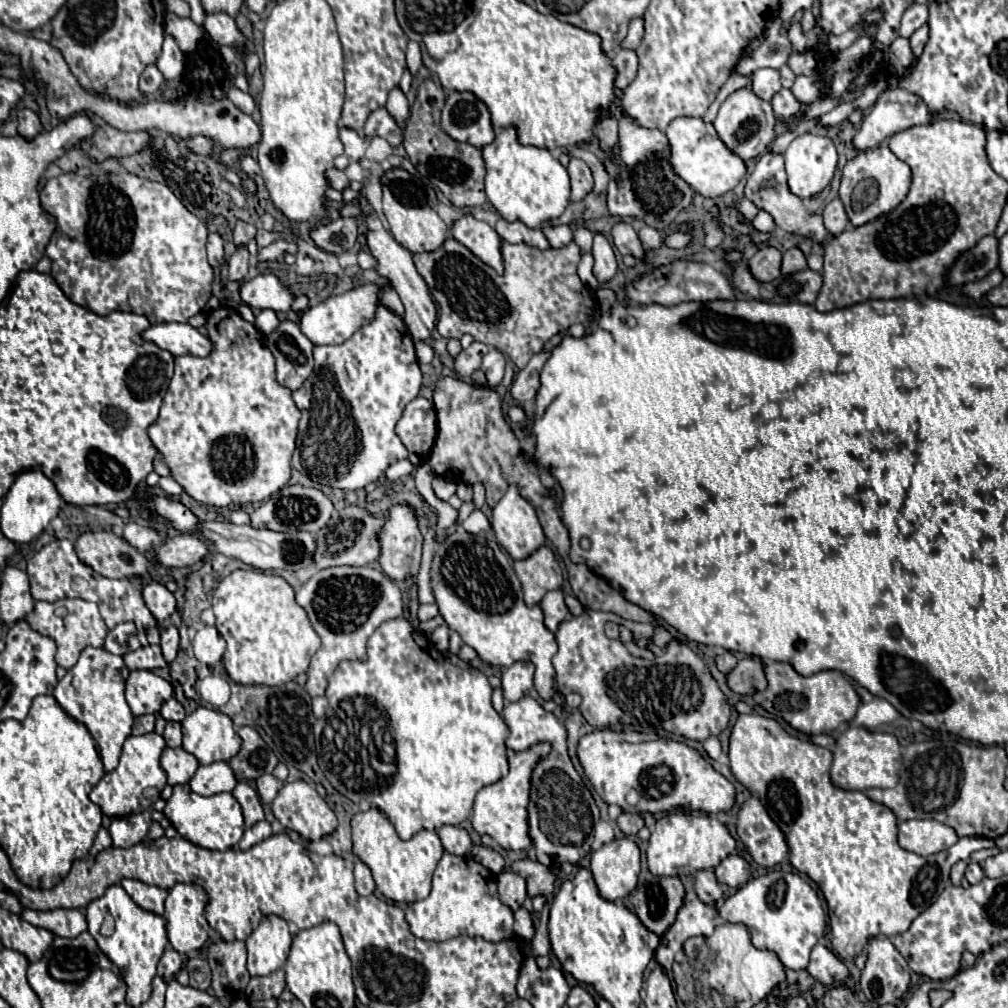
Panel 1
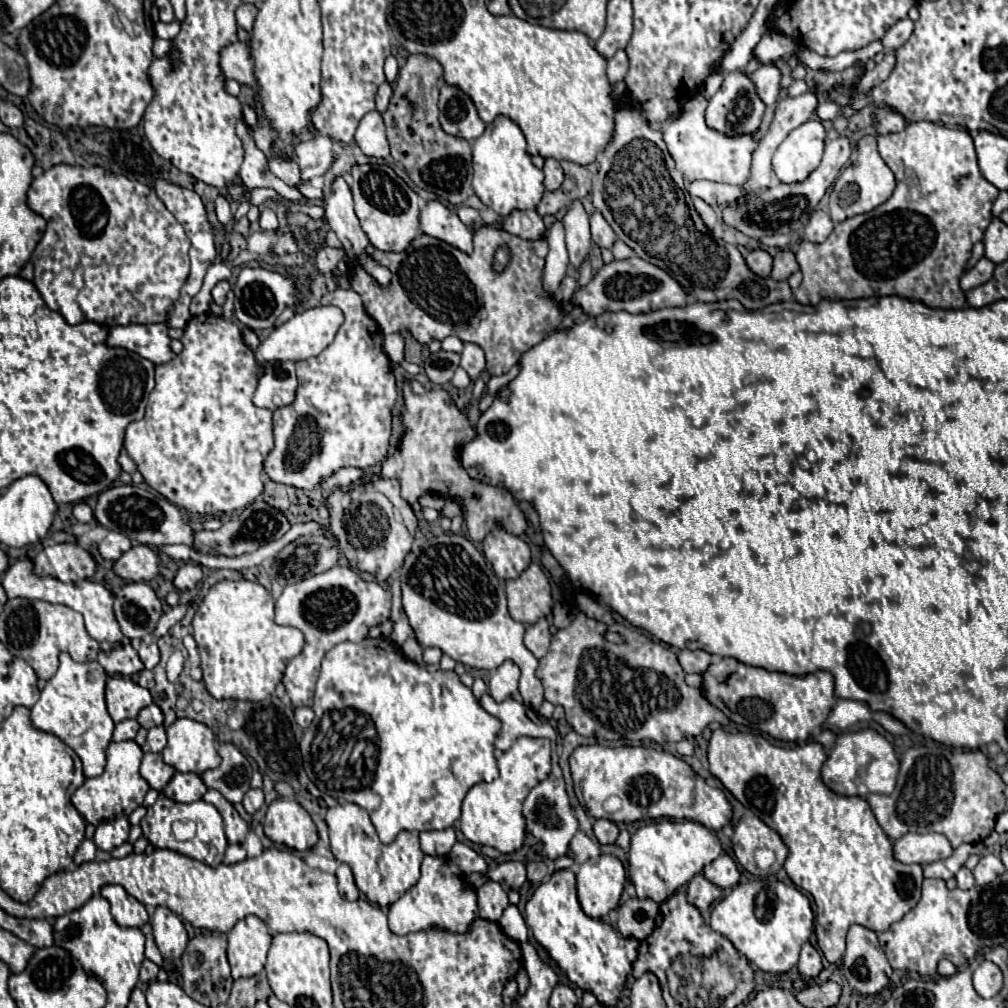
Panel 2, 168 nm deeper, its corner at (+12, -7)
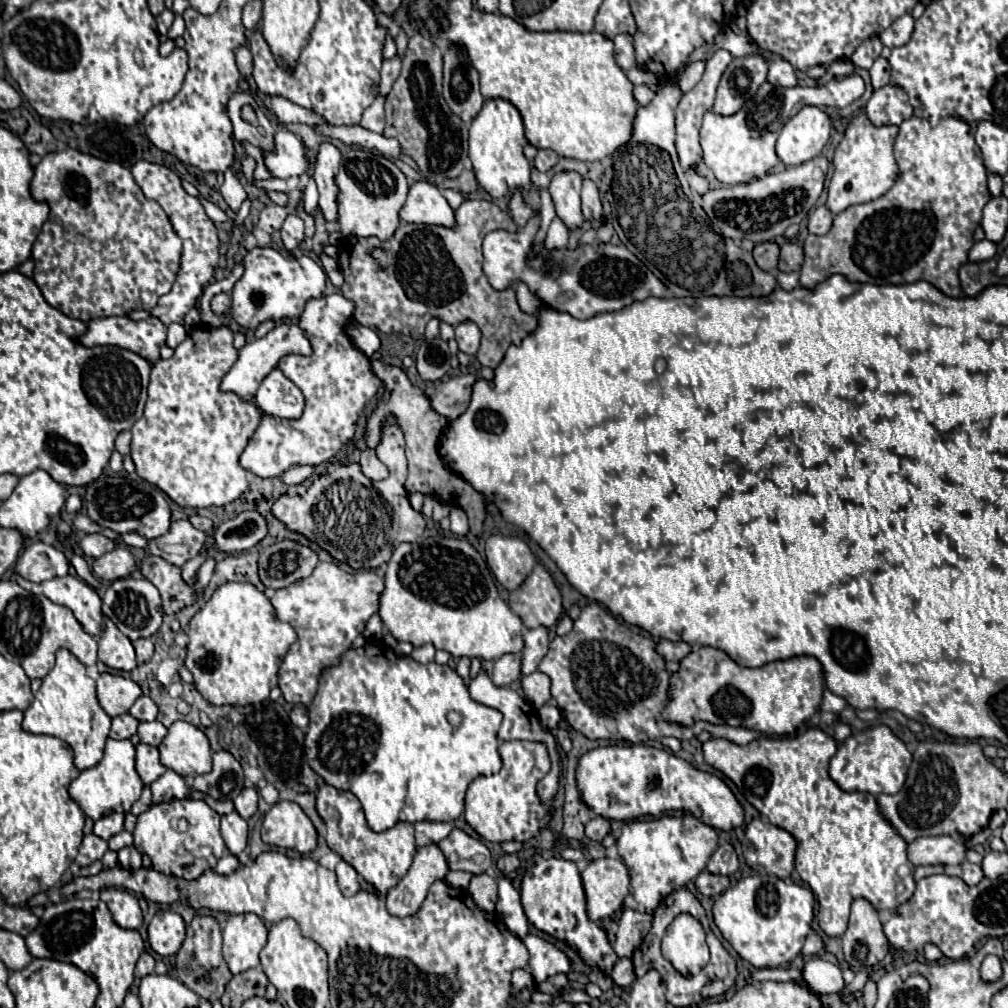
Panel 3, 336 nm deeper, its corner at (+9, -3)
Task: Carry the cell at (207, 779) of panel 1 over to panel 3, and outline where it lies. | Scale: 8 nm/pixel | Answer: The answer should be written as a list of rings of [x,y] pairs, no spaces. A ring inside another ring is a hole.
[[[167,770],[151,784],[151,794],[153,794],[153,804],[159,804],[173,798],[187,798],[191,790],[179,774],[175,774],[173,770]]]

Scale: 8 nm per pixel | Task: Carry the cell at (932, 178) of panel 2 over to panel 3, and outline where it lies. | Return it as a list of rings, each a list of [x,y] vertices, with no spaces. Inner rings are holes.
[[[911,116],[899,126],[895,158],[899,176],[887,194],[837,214],[825,238],[815,234],[805,238],[801,286],[813,288],[831,274],[843,274],[851,282],[869,284],[927,280],[945,296],[963,296],[957,270],[967,262],[973,230],[979,226],[981,210],[991,198],[974,133],[953,116],[941,118],[937,126]]]

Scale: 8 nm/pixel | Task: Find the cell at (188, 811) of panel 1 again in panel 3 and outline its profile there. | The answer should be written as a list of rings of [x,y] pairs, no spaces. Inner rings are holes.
[[[169,800],[153,804],[149,810],[137,816],[137,826],[133,830],[135,848],[151,858],[151,864],[157,872],[165,876],[175,876],[183,880],[197,880],[203,872],[213,870],[217,860],[225,852],[225,842],[219,832],[219,814],[211,810],[203,800]],[[171,820],[185,820],[187,830],[175,832]]]

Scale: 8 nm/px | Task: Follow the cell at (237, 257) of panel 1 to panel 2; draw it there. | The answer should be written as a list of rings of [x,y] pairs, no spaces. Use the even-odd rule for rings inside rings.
[[[220,280],[214,288],[212,288],[212,300],[216,302],[216,304],[224,304],[224,300],[226,300],[226,294],[230,292],[230,284],[228,284],[228,280]]]

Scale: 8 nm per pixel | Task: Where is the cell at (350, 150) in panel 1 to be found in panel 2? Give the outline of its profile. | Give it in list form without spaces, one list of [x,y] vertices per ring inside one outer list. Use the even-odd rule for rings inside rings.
[[[316,134],[314,140],[308,140],[296,146],[296,158],[302,170],[302,180],[312,180],[328,172],[328,168],[334,162],[332,146],[334,146],[334,140],[322,134]]]

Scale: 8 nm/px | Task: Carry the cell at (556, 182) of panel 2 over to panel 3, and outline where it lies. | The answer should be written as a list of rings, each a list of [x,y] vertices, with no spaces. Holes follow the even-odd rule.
[[[539,150],[533,164],[537,166],[539,172],[547,172],[547,170],[551,170],[557,164],[557,160],[559,160],[557,152],[553,152],[553,150]]]

